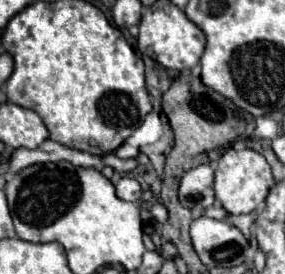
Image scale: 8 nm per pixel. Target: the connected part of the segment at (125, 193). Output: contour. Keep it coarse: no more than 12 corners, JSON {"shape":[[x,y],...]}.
{"shape":[[123,176],[117,196],[127,202],[141,200],[141,186],[135,178]]}

